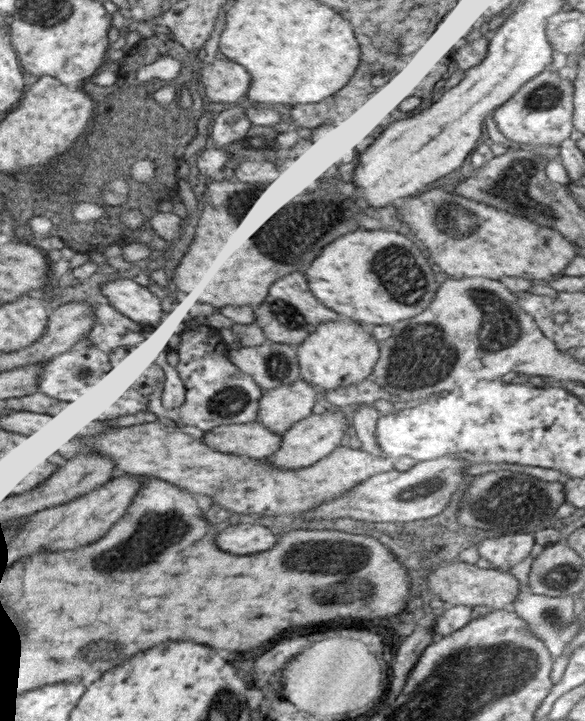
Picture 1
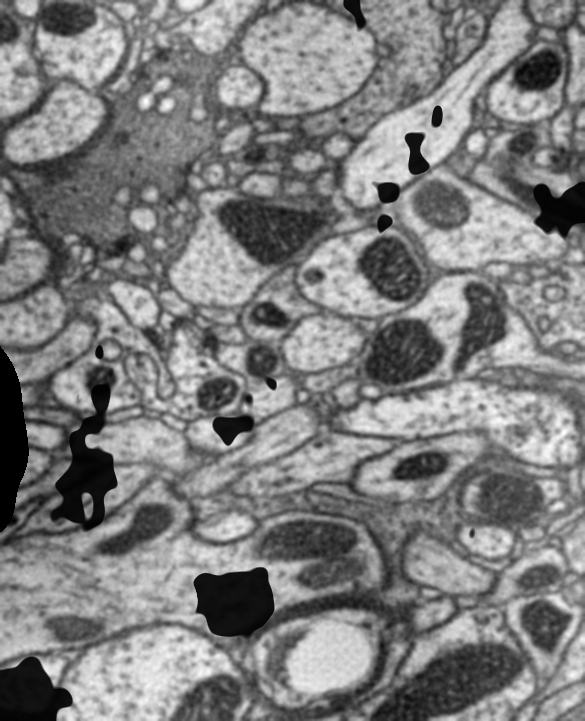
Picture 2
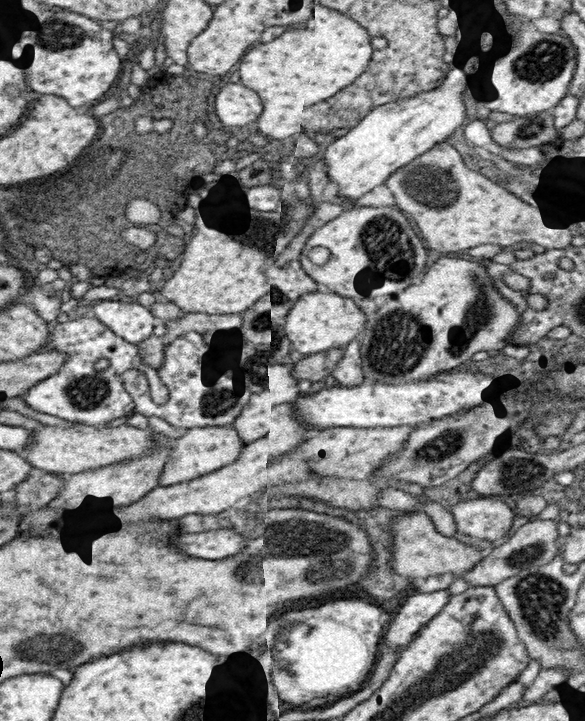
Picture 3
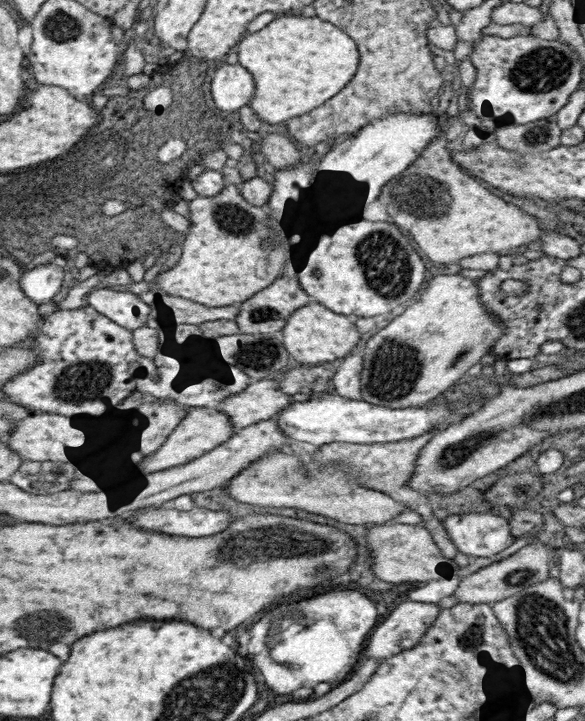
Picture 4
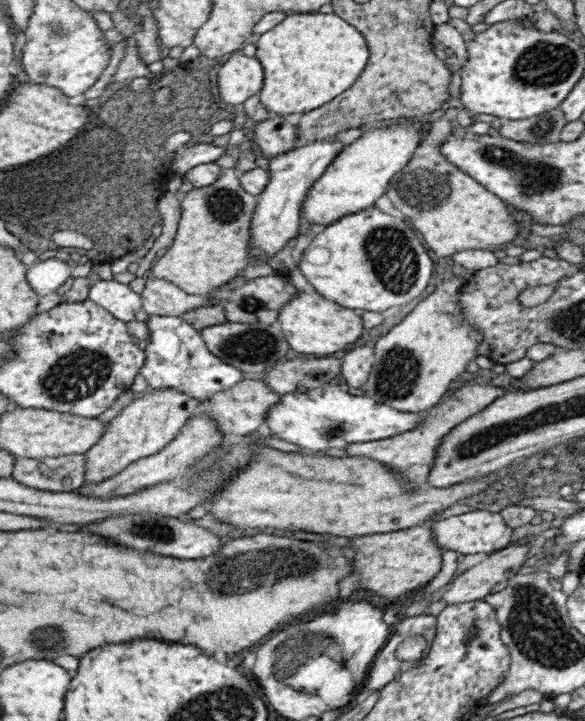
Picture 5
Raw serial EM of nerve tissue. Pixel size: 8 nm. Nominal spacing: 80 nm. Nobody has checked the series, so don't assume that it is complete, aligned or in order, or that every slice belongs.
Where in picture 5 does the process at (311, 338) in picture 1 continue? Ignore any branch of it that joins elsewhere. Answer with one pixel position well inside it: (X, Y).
(313, 326)

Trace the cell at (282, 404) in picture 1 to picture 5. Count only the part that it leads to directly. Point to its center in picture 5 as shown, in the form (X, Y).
(242, 411)

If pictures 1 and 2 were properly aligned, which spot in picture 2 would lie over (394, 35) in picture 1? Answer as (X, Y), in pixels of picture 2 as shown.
(407, 35)

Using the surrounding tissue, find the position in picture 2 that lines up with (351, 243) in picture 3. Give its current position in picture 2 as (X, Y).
(352, 263)

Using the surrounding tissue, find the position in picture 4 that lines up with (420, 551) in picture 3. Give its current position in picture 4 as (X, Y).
(417, 560)

